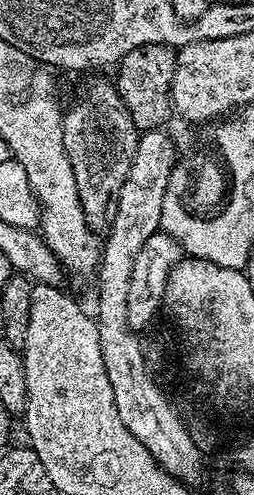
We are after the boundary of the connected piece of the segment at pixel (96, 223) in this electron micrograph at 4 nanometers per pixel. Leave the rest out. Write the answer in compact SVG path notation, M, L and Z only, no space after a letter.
M97 80L73 104L63 116L63 146L71 158L71 171L75 174L75 190L79 190L79 202L83 206L83 214L87 218L89 228L98 234L108 233L111 222L115 218L115 210L119 202L119 190L123 182L127 182L127 170L131 170L131 162L137 153L139 130L135 122L131 122L131 114L127 114L127 106L123 106L123 98L117 93L116 83Z

